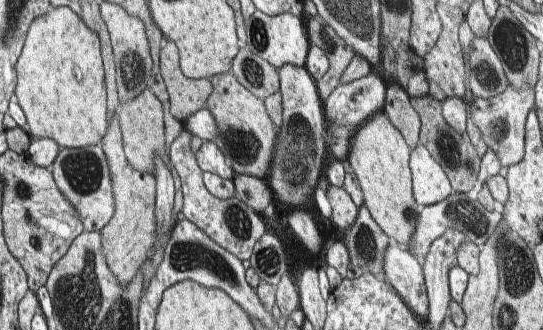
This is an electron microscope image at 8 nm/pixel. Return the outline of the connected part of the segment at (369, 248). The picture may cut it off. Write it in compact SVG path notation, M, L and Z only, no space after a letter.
M365 205L358 207L355 222L347 230L345 244L348 248L350 262L355 266L366 266L372 275L383 277L383 258L389 248L389 236L381 227Z

